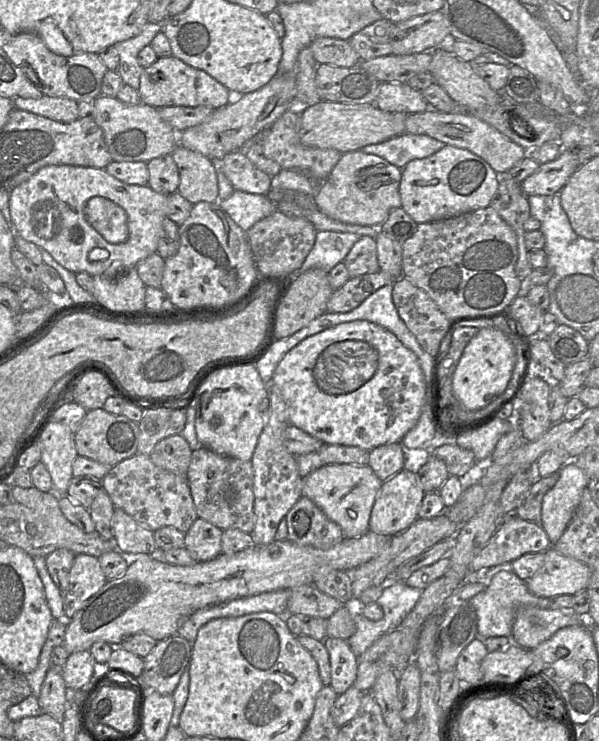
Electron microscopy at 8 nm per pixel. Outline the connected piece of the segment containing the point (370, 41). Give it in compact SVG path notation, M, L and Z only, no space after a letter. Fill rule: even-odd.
M381 19L354 34L348 41L361 61L392 54L391 28L394 23Z

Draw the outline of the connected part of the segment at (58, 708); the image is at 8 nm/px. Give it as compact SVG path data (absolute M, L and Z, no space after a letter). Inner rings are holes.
M51 666L48 670L38 697L43 713L47 713L59 720L63 719L66 709L66 684L61 669Z

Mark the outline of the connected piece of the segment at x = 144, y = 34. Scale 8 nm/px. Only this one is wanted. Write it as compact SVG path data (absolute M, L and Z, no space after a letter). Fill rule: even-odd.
M147 23L138 36L115 45L119 54L117 72L124 84L139 90L140 77L144 68L138 63L138 55L146 46L151 45L154 37L161 31L163 31L163 25Z

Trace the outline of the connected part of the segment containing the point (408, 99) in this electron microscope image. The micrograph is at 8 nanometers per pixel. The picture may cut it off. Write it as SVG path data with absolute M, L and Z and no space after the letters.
M380 83L374 104L382 111L398 113L421 113L428 110L428 103L421 91L407 83Z

